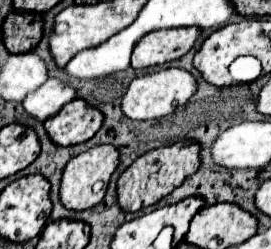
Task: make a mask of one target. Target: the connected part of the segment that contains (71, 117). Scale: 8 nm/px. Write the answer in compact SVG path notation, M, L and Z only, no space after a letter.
M81 98L71 100L53 118L47 118L43 122L51 142L57 146L81 144L89 140L101 128L101 124L101 112Z

